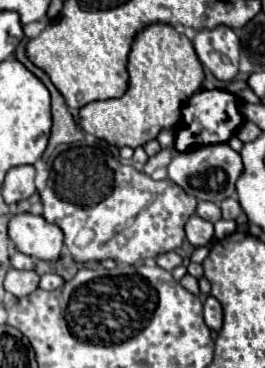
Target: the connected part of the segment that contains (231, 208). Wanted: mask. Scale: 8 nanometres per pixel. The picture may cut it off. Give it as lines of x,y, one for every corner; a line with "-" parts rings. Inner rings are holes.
226,198
226,200
220,204
220,210
222,210
222,218
224,218
224,220
236,220
236,216
242,212
238,200
234,200
234,198

